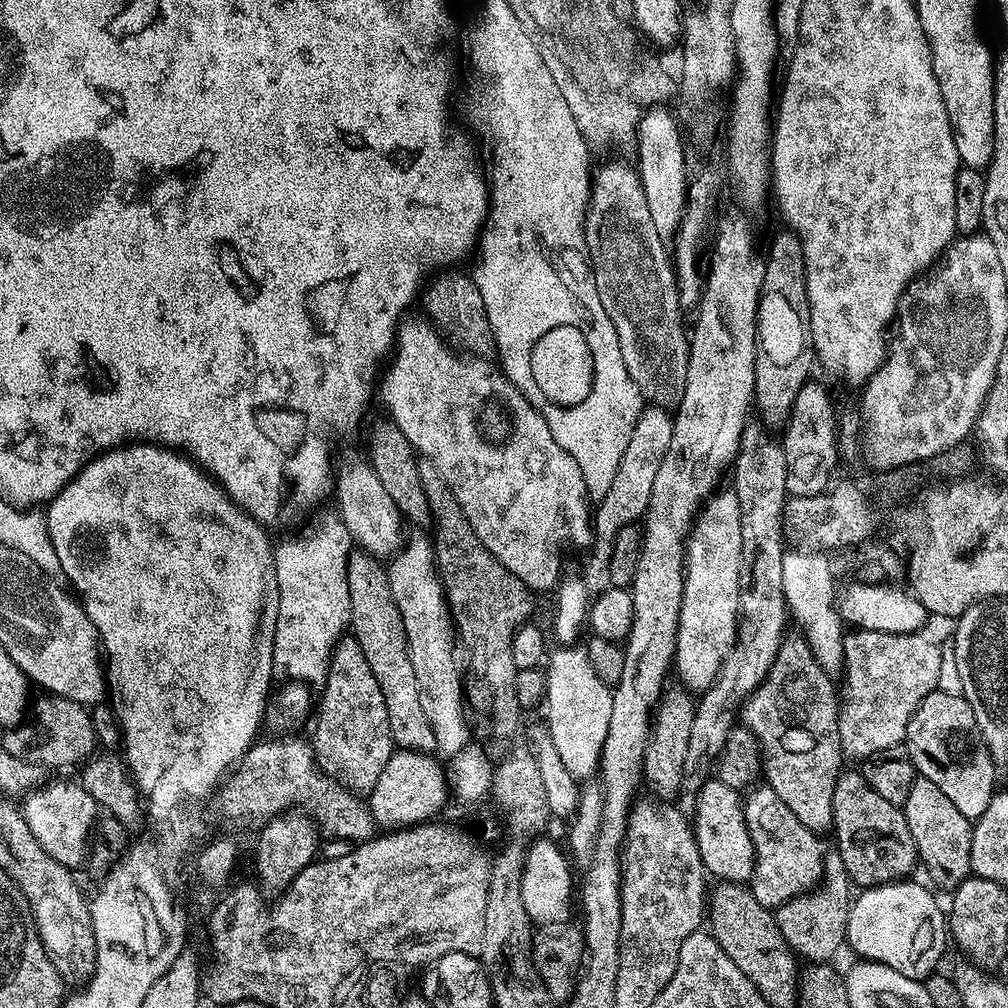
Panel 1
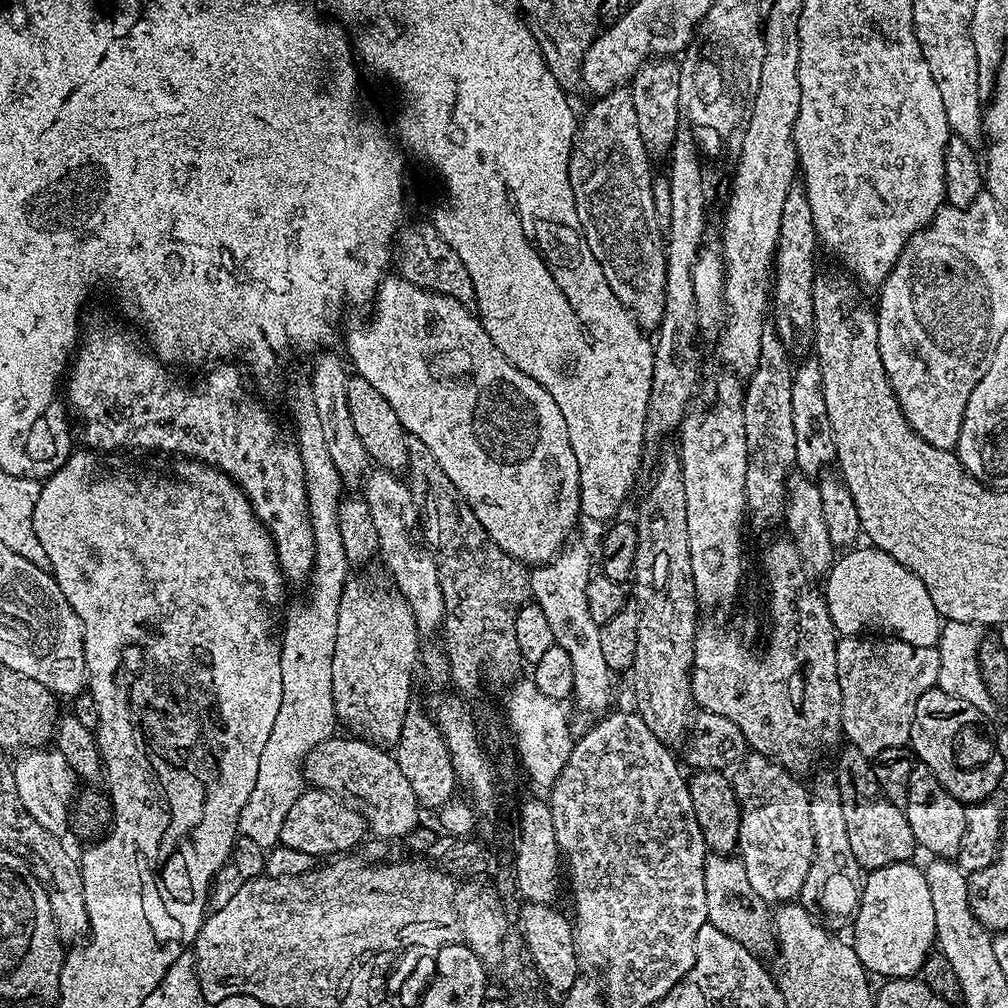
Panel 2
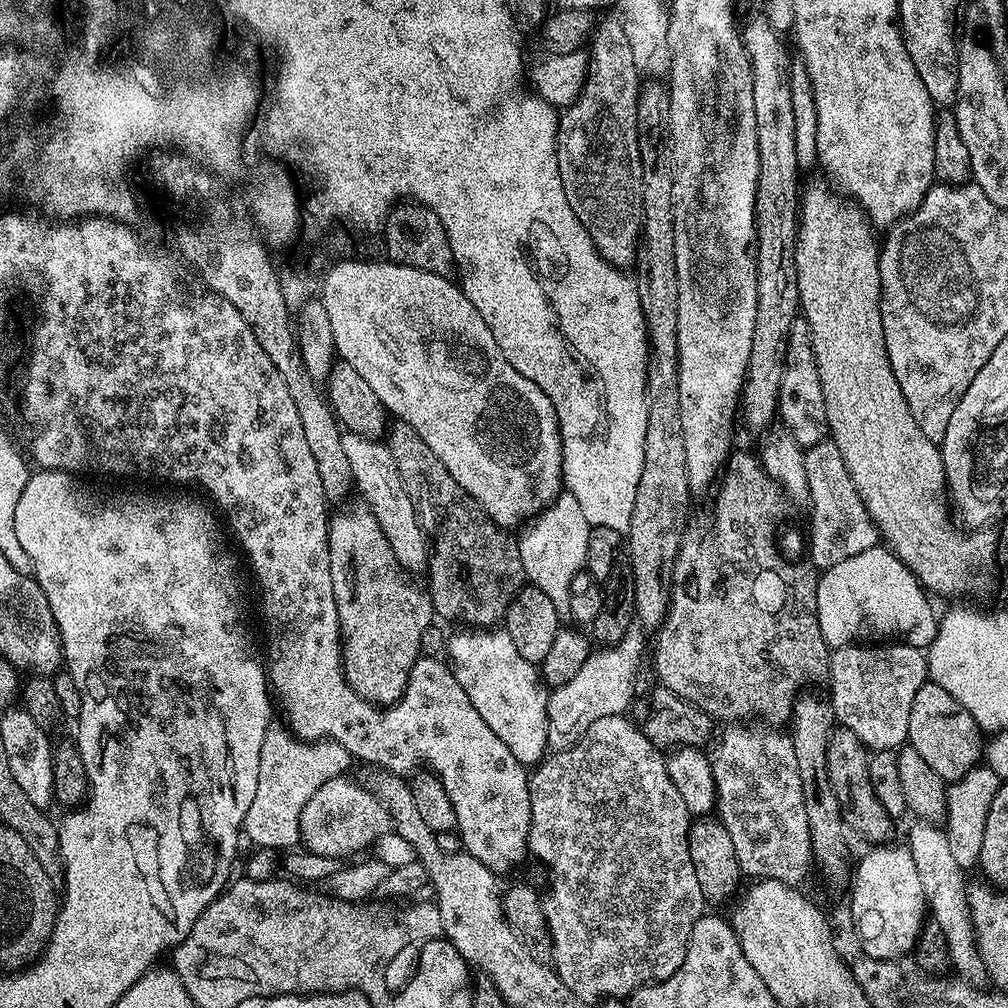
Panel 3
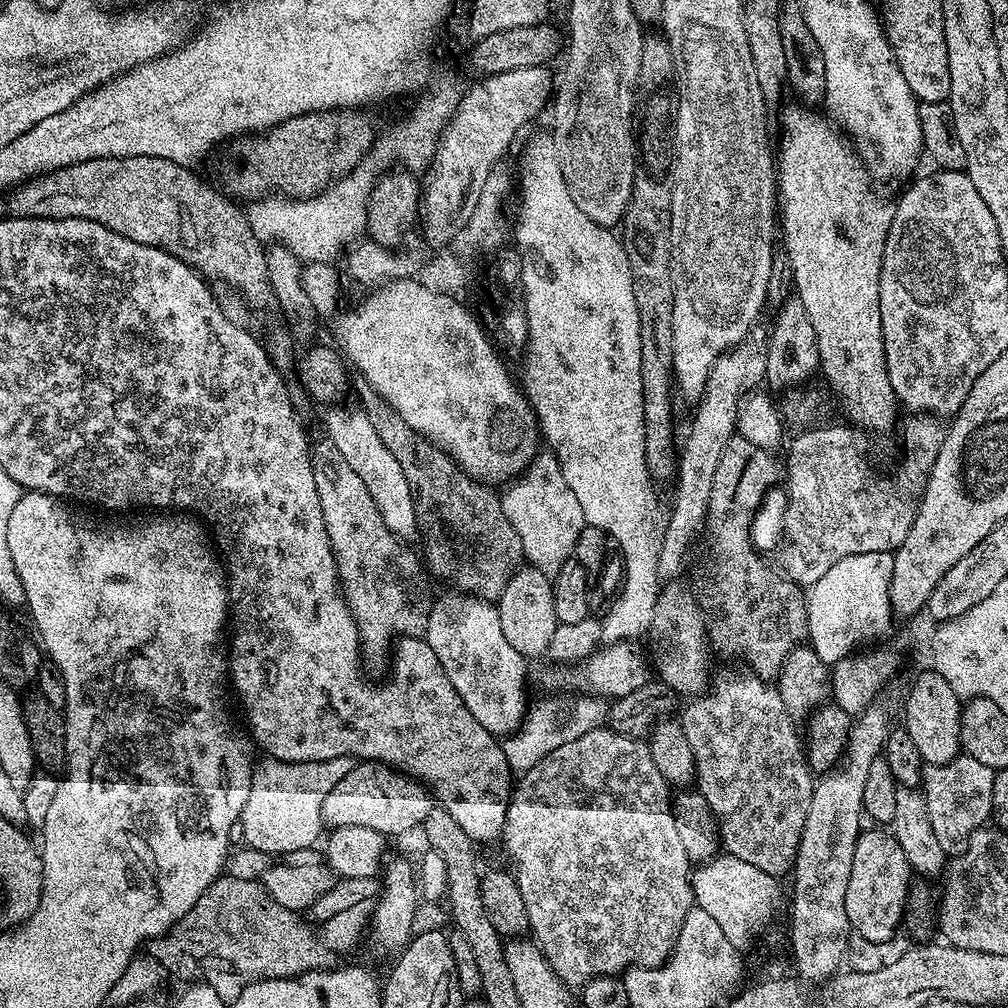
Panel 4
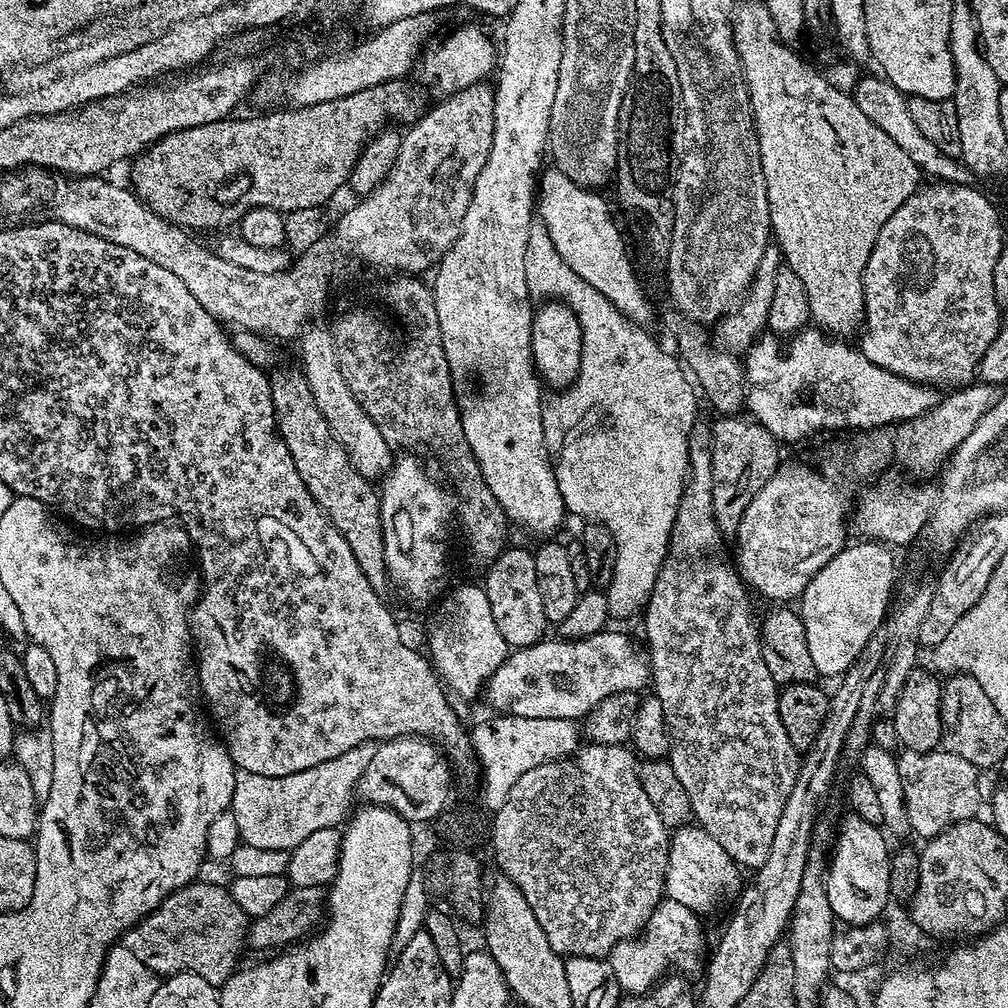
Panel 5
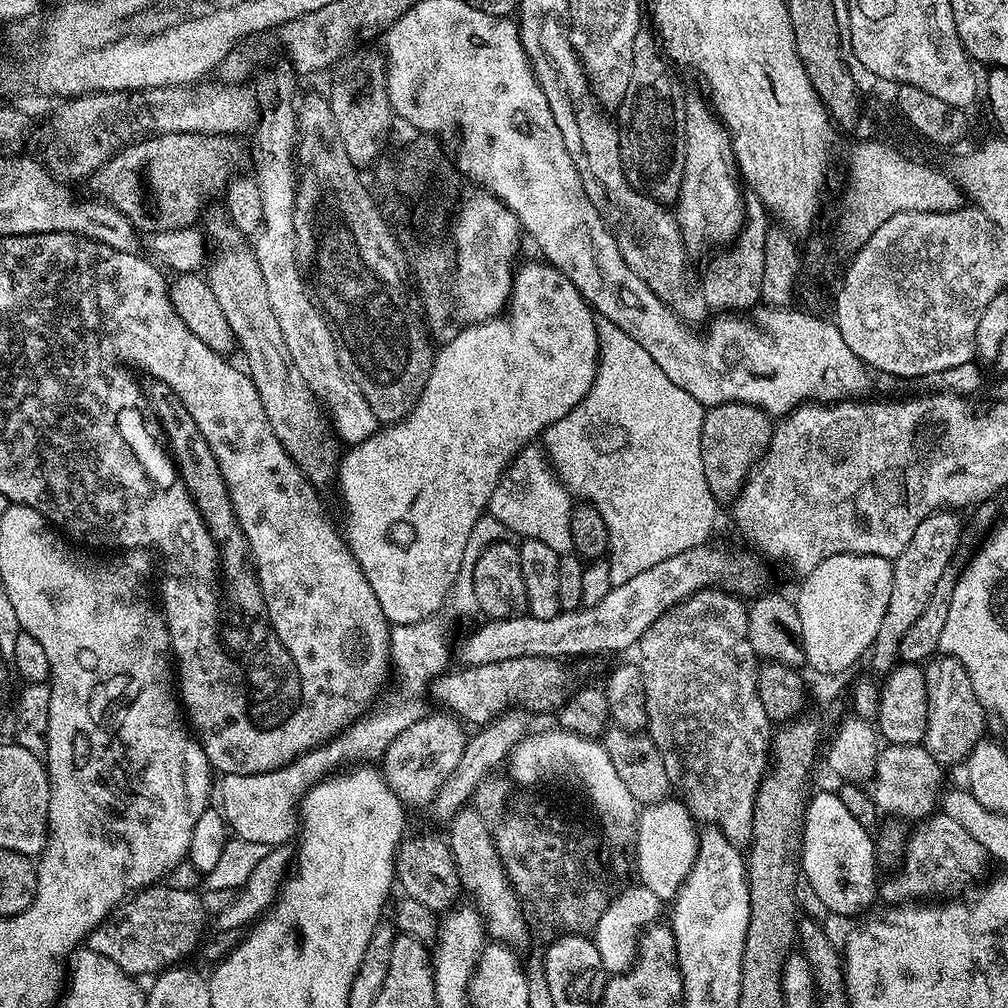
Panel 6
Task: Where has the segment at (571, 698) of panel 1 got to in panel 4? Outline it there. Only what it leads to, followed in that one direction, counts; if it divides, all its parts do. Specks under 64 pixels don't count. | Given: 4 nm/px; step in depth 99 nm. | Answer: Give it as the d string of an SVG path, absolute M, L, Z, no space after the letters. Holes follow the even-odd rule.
M544 450L539 456L540 453L529 463L519 478L513 479L503 489L505 492L499 493L499 497L506 518L510 518L510 526L514 526L522 542L524 560L531 567L552 574L563 569L566 564L564 559L567 556L569 559L575 553L578 534L582 534L586 525L582 506L578 506L574 490L566 486L560 473L560 463L556 461L555 455L551 451Z

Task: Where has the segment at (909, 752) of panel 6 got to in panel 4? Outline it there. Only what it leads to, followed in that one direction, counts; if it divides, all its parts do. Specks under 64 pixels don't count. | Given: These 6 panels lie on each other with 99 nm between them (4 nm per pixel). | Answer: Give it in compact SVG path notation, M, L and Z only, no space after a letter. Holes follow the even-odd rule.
M967 754L955 756L949 764L927 765L926 772L932 775L932 781L924 796L924 806L934 838L938 838L938 846L942 846L944 853L955 854L967 845L978 829L989 823L996 772Z

